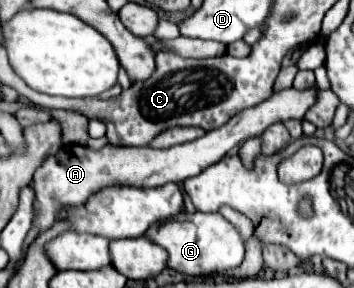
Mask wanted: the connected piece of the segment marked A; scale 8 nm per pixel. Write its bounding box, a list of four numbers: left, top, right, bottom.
[32,86,318,232]

